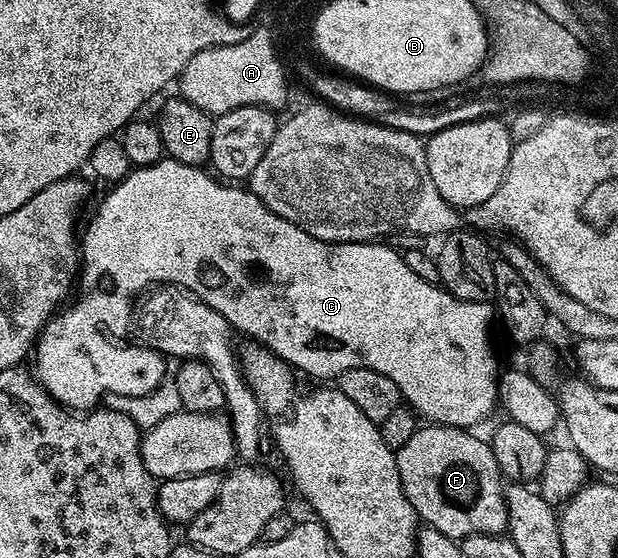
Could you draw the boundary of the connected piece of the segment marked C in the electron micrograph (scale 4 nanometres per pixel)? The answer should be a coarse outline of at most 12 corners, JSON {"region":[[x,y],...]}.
{"region":[[163,156],[80,234],[34,377],[139,398],[136,299],[183,286],[295,371],[384,372],[427,423],[499,405],[490,302],[325,242]]}

